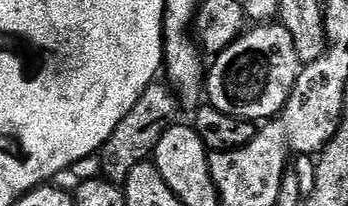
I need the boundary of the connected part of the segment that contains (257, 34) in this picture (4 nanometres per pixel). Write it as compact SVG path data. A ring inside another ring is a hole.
M279 21L262 22L245 30L225 51L211 60L206 71L206 99L214 109L230 113L230 117L267 121L275 119L283 111L290 93L300 76L302 64L294 49L294 40Z

